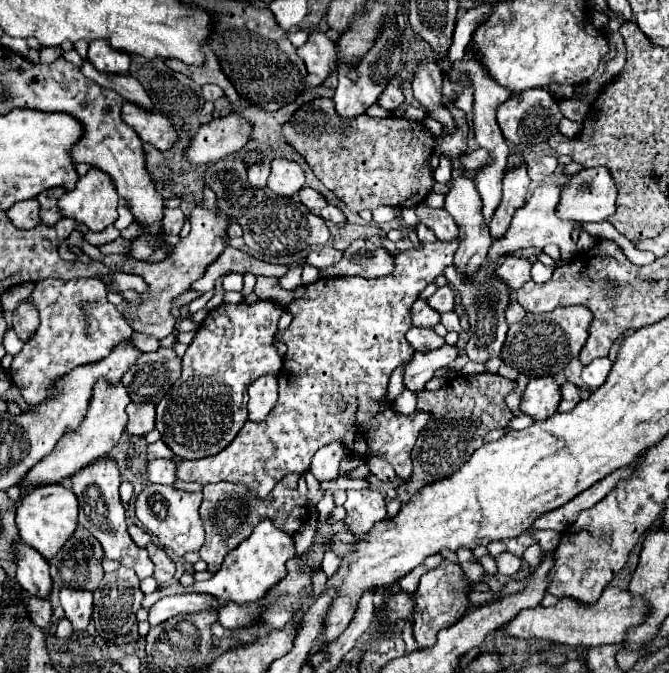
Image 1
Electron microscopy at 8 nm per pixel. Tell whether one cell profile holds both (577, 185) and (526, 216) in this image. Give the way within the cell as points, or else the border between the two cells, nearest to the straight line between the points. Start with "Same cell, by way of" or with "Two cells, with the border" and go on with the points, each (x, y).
Two cells, with the border (563, 185), (561, 194), (559, 195), (558, 205), (555, 207), (555, 213), (558, 215), (558, 218), (561, 218), (563, 221), (575, 222), (576, 226)

